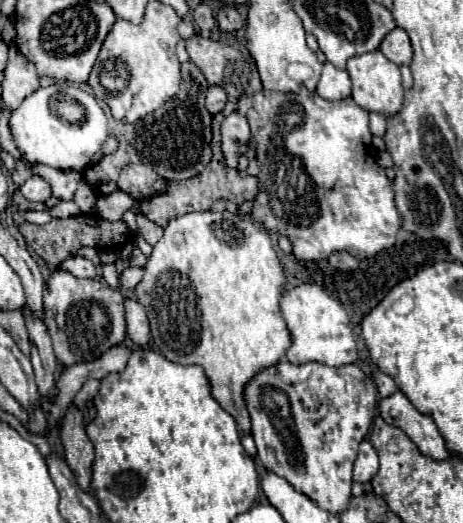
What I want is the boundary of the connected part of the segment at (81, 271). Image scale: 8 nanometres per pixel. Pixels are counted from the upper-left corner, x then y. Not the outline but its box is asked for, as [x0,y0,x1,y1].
[61,255,95,279]

